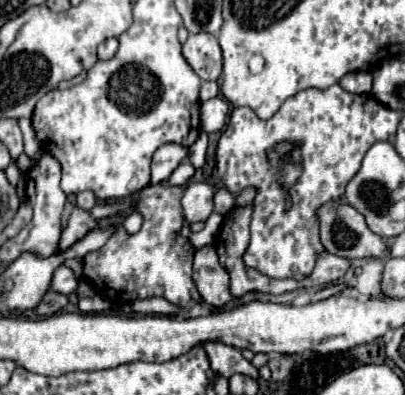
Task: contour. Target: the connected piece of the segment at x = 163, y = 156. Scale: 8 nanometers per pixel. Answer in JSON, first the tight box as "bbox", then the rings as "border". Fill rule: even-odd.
{"bbox":[152,145,188,185],"border":[[[162,145],[152,159],[152,185],[168,181],[172,171],[186,159],[188,149],[182,145]]]}

